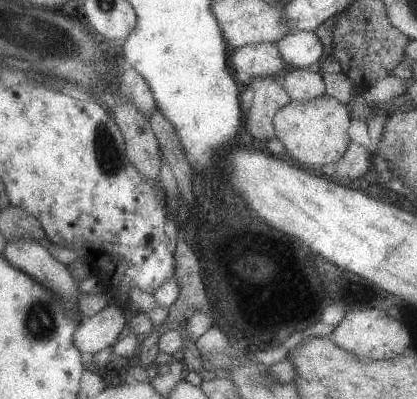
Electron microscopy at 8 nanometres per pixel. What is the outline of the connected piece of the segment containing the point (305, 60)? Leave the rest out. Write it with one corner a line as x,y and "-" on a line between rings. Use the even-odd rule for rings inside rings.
288,32
276,42
288,68
305,69
323,57
323,43
316,32

